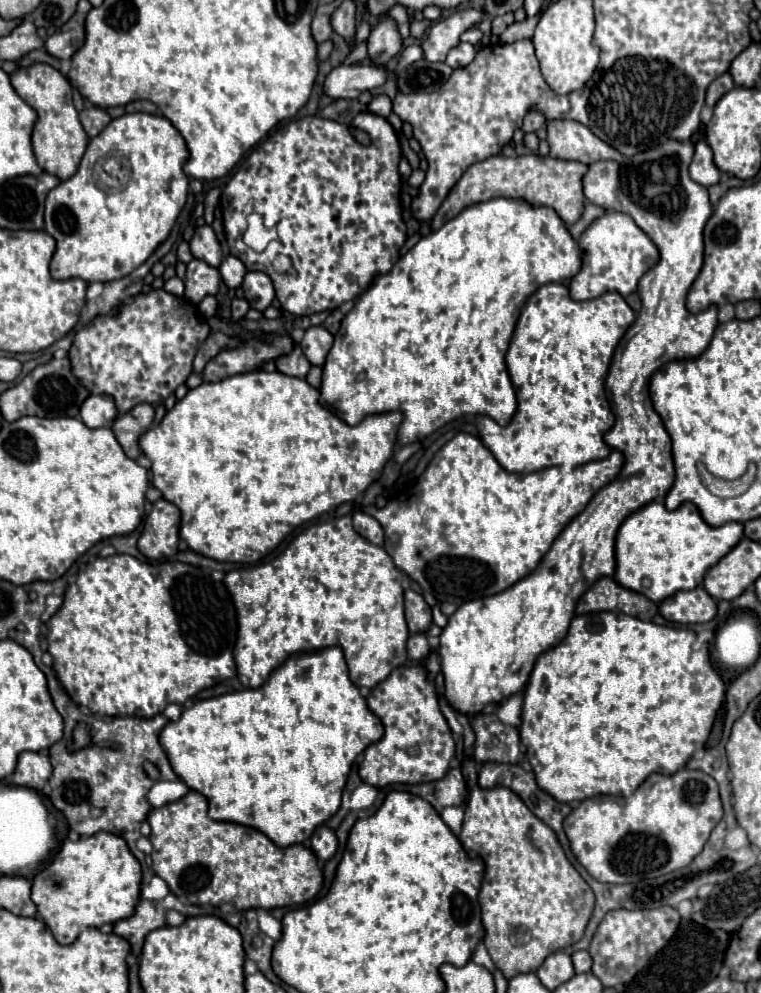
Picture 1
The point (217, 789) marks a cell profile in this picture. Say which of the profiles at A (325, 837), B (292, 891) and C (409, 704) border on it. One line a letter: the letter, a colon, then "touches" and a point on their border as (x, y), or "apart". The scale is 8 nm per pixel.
A: touches (314, 831)
B: touches (242, 823)
C: touches (380, 721)

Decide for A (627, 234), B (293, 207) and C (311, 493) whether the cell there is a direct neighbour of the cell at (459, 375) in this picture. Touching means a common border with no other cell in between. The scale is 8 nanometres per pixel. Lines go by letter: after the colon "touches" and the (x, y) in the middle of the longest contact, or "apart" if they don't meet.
A: touches (581, 259)
B: touches (376, 274)
C: touches (364, 418)

